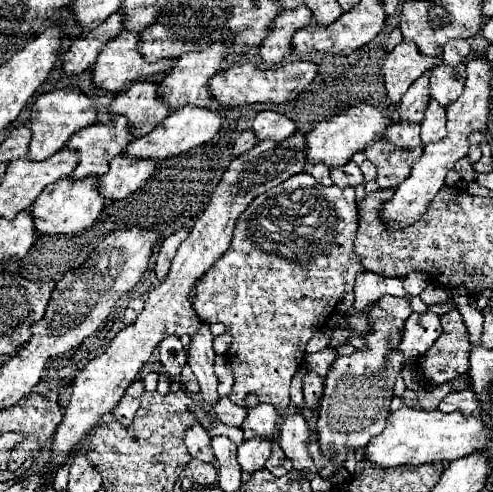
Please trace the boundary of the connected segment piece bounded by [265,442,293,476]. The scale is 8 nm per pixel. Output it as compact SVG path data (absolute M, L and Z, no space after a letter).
M273 442L273 450L271 450L271 456L269 460L265 462L265 468L273 474L273 476L285 476L293 466L289 462L289 458L283 454L279 442Z

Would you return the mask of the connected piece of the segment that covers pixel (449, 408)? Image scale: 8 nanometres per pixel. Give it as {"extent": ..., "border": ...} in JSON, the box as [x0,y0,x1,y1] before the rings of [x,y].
{"extent":[439,388,477,414],"border":[[[467,388],[467,390],[461,390],[461,392],[449,392],[441,404],[439,404],[439,410],[441,412],[455,412],[455,410],[461,410],[465,414],[475,414],[477,412],[477,394]]]}

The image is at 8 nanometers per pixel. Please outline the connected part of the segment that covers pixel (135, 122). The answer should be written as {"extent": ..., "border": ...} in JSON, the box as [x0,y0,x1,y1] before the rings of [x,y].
{"extent":[111,82,169,138],"border":[[[135,82],[119,92],[111,104],[111,114],[123,114],[129,120],[135,138],[149,134],[169,116],[167,104],[157,96],[159,84]]]}

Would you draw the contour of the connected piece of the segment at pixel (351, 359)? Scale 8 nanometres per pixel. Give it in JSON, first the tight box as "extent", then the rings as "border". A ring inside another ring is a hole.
{"extent":[317,294,411,466],"border":[[[385,294],[371,304],[367,314],[373,316],[373,332],[369,332],[369,336],[361,336],[365,348],[355,350],[351,356],[337,356],[329,368],[319,406],[317,436],[319,446],[331,464],[343,466],[347,448],[365,448],[365,444],[369,444],[369,440],[385,428],[385,420],[391,412],[389,404],[393,400],[393,386],[405,364],[405,356],[401,356],[401,350],[395,348],[401,344],[401,332],[407,316],[411,314],[409,302],[403,300],[405,298]]]}

